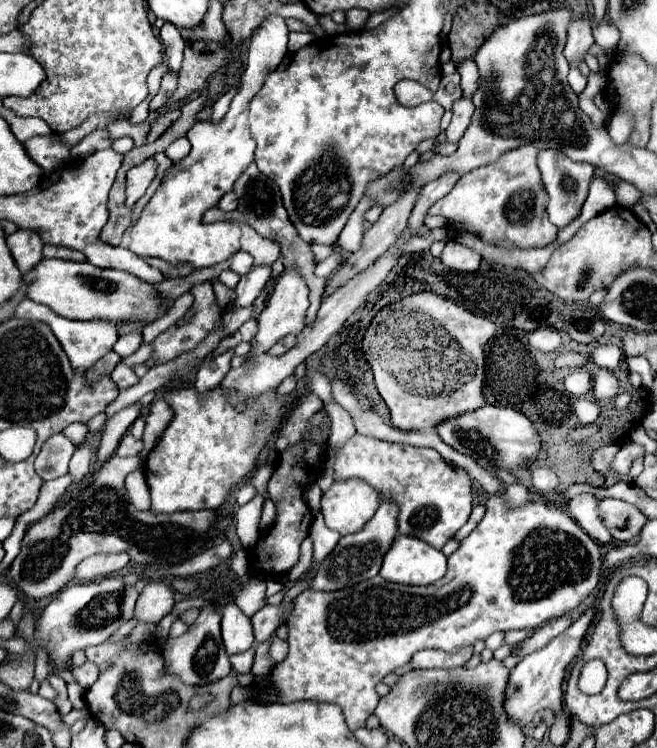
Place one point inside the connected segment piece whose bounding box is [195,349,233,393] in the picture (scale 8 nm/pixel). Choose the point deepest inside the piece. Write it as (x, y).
(213, 369)

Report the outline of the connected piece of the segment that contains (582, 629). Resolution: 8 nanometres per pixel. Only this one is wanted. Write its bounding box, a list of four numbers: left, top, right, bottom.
[503,609,597,729]

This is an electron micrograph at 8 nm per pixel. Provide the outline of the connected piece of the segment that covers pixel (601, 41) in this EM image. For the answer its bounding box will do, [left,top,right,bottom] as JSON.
[593,23,619,51]

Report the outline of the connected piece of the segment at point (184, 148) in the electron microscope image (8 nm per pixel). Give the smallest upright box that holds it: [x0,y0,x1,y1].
[165,137,189,161]

